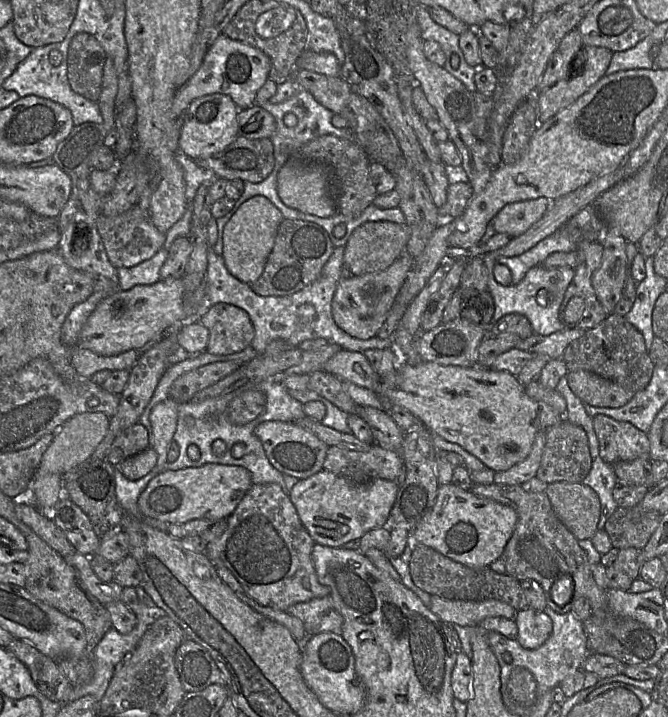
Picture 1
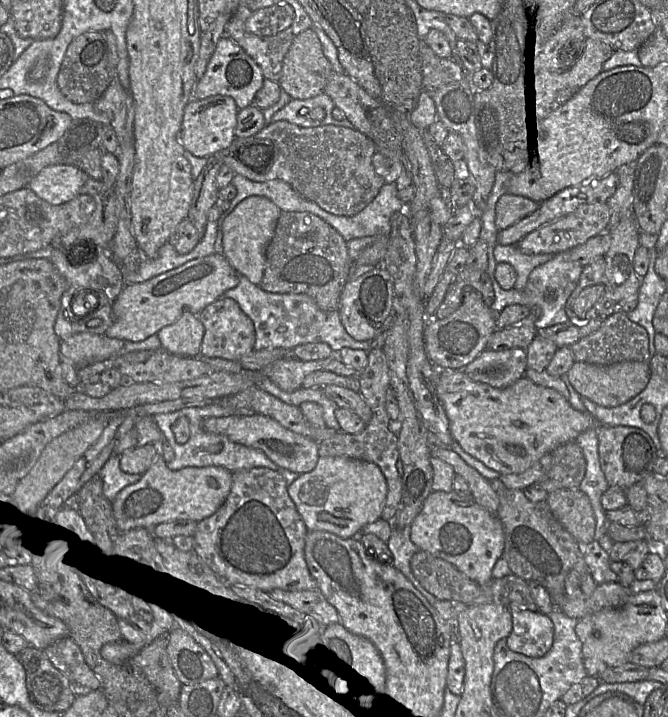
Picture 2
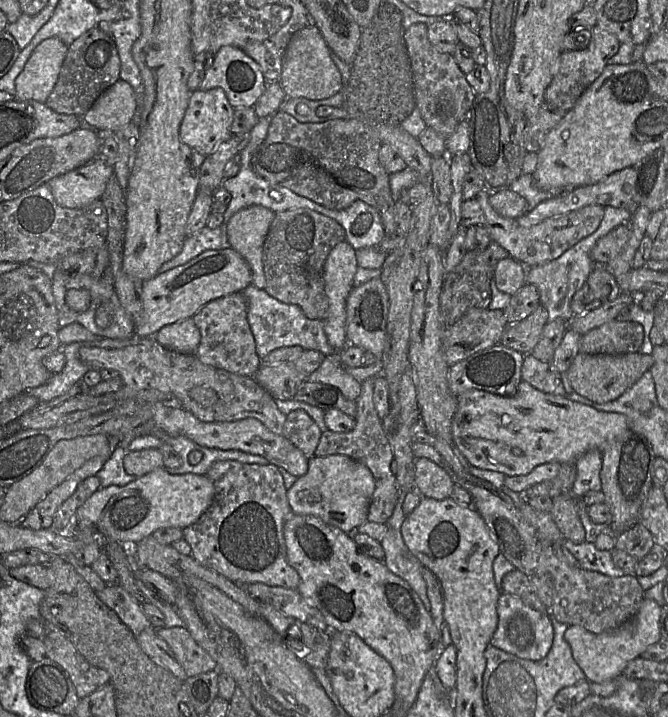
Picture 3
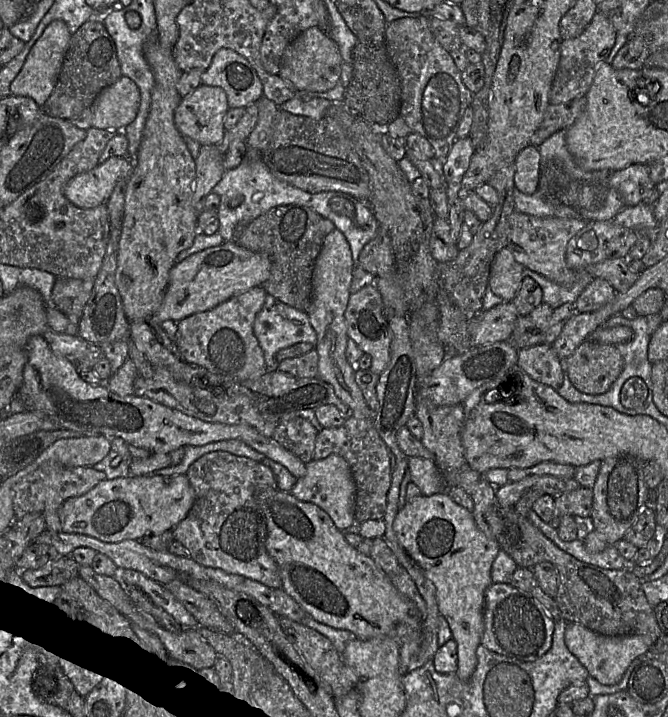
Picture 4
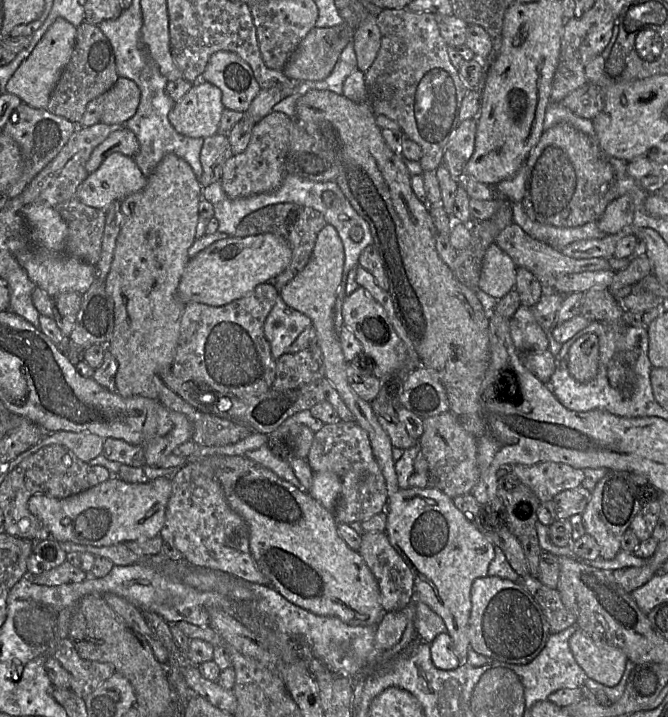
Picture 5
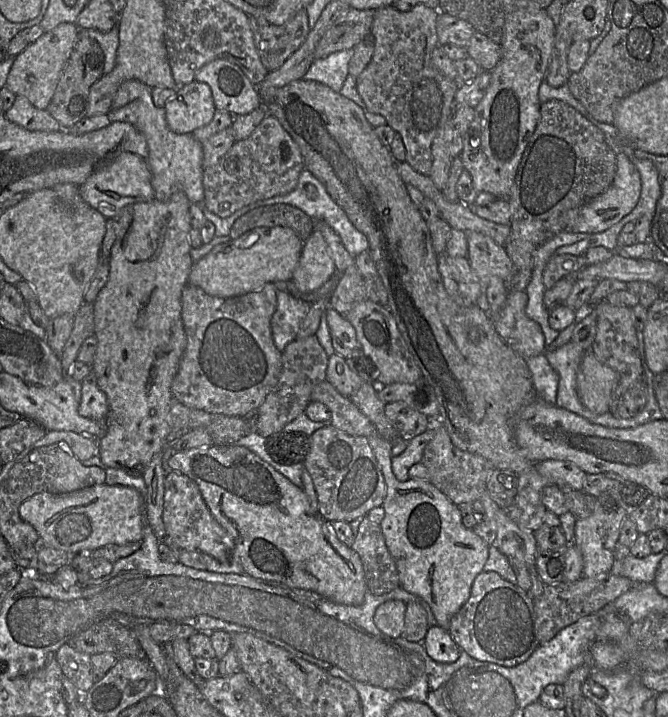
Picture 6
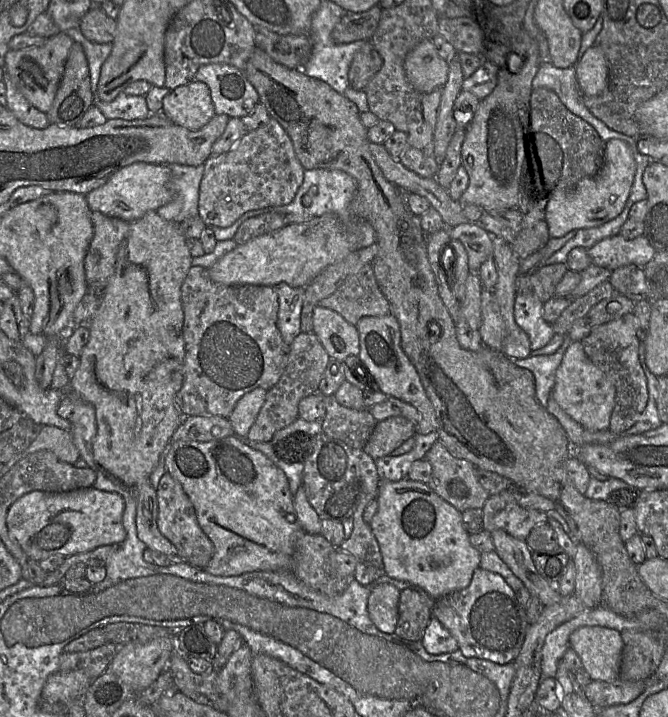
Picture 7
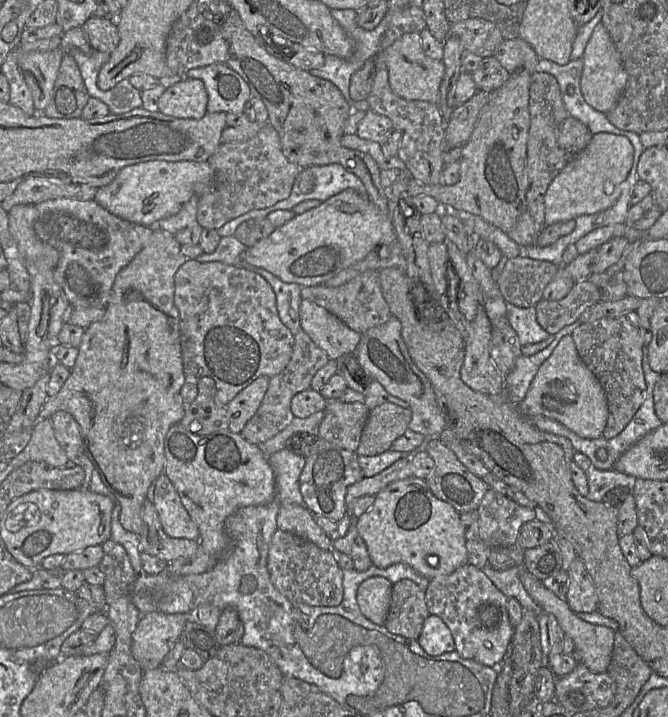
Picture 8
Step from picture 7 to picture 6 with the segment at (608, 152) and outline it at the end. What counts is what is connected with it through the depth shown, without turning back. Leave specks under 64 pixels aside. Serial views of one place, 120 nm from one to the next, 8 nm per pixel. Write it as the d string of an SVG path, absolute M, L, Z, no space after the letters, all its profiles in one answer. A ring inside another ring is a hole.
M623 153L616 154L617 170L609 189L587 204L570 212L564 231L596 234L606 231L636 207L641 193L640 175L628 156Z

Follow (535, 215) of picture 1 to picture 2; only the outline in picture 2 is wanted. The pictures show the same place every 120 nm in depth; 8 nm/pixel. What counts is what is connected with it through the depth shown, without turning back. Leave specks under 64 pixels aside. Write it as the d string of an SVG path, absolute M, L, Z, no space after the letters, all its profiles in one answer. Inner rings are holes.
M510 193L502 195L496 205L495 224L506 229L538 209L541 202Z

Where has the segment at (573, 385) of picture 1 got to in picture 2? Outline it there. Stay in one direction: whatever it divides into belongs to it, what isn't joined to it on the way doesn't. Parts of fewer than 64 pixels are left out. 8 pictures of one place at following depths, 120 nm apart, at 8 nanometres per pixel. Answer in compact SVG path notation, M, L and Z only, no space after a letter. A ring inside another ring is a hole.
M623 361L611 365L574 362L567 372L573 388L582 396L604 407L622 405L644 390L651 375L650 363Z

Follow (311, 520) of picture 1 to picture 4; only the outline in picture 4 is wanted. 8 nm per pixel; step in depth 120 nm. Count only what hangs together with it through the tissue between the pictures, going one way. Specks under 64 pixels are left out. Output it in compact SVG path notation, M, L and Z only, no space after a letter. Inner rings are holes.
M337 454L306 464L306 473L297 479L290 493L298 500L310 502L323 509L335 526L343 531L355 523L356 485L347 461Z

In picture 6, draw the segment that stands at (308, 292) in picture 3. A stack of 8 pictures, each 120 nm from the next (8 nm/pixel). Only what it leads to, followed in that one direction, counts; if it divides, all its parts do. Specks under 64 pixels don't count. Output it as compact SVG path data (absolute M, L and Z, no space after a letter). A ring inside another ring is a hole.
M292 205L264 206L251 210L236 220L229 237L237 239L255 228L277 226L293 229L298 237L305 242L314 231L314 220L301 209Z

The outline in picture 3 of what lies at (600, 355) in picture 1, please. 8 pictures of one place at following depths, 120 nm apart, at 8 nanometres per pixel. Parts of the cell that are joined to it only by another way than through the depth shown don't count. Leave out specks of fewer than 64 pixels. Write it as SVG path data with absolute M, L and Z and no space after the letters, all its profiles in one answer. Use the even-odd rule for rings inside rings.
M611 320L582 336L579 352L622 355L639 352L644 342L644 327L633 321Z

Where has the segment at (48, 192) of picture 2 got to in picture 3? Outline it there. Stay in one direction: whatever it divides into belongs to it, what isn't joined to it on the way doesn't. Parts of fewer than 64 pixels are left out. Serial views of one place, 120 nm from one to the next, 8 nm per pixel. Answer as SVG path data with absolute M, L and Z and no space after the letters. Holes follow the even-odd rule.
M98 156L79 168L52 178L48 185L60 206L78 209L101 200L112 176L113 166Z

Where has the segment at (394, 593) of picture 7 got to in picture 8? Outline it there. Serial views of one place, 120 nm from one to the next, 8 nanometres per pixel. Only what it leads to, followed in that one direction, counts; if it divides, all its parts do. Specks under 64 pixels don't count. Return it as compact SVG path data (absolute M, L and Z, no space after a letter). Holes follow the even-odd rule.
M381 576L365 579L357 591L357 602L362 614L377 625L385 625L389 612L392 583Z

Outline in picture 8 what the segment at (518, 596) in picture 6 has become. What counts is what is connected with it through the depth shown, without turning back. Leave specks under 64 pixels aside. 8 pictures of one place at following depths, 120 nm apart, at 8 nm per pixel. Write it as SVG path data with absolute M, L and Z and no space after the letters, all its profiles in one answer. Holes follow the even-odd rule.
M467 563L450 575L429 580L425 598L430 614L439 616L451 630L455 651L462 658L498 667L506 656L510 656L515 628L509 620L508 597L480 568Z

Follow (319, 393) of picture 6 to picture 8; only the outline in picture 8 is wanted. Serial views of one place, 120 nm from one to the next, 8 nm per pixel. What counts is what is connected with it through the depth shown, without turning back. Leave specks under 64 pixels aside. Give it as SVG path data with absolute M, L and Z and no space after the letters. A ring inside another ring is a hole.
M327 401L319 437L348 451L356 452L366 425L369 409L364 403Z

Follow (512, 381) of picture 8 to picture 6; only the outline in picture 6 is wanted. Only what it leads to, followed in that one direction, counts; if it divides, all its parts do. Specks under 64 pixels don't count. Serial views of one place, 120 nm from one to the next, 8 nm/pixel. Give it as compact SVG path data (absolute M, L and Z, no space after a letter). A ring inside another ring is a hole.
M544 355L526 360L531 374L536 398L549 404L555 404L558 389L558 375L550 366Z

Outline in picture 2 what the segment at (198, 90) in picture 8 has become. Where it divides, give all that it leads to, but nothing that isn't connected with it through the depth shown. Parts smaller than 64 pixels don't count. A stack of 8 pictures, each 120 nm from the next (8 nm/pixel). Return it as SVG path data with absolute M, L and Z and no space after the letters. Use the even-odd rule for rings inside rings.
M214 95L204 99L190 99L184 109L180 131L184 149L196 157L208 157L228 148L236 138L238 110L230 96Z

